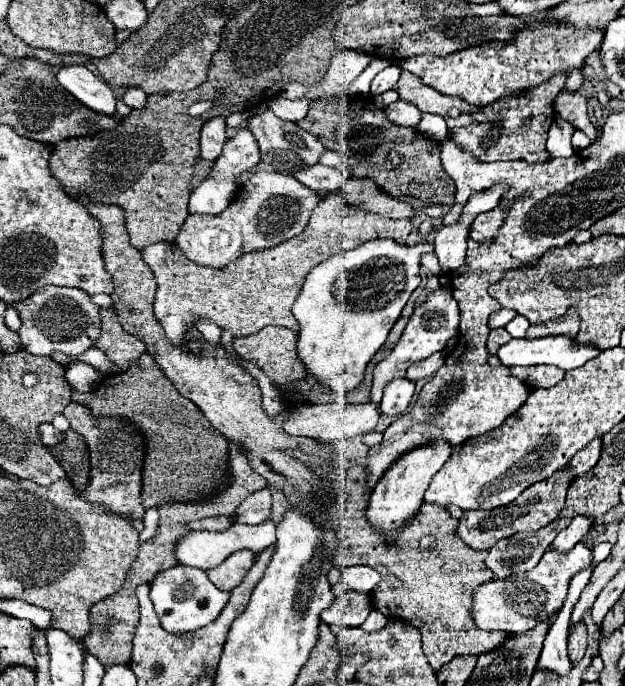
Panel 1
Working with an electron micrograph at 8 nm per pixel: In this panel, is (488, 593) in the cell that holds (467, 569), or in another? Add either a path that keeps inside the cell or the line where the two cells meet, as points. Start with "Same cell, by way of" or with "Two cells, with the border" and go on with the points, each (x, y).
Two cells, with the border (495, 578), (484, 583), (484, 585), (480, 585), (478, 590), (475, 590), (473, 618), (475, 624), (480, 629), (486, 631), (500, 630), (509, 634)

